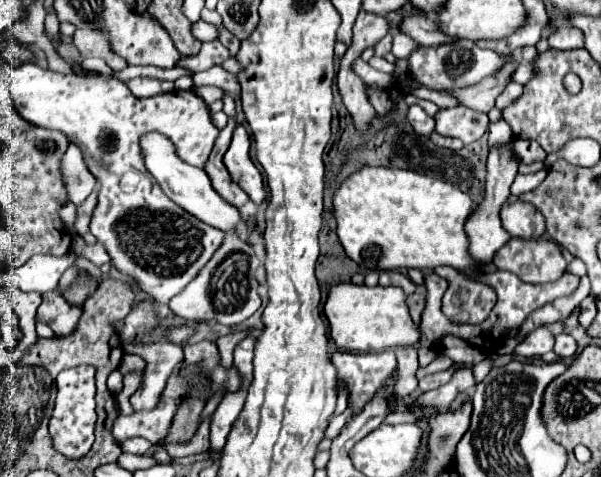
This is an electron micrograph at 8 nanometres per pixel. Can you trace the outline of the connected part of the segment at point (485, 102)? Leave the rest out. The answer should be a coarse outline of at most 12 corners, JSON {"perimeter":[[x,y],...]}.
{"perimeter":[[517,61],[497,77],[447,91],[459,105],[489,113],[505,89]]}

